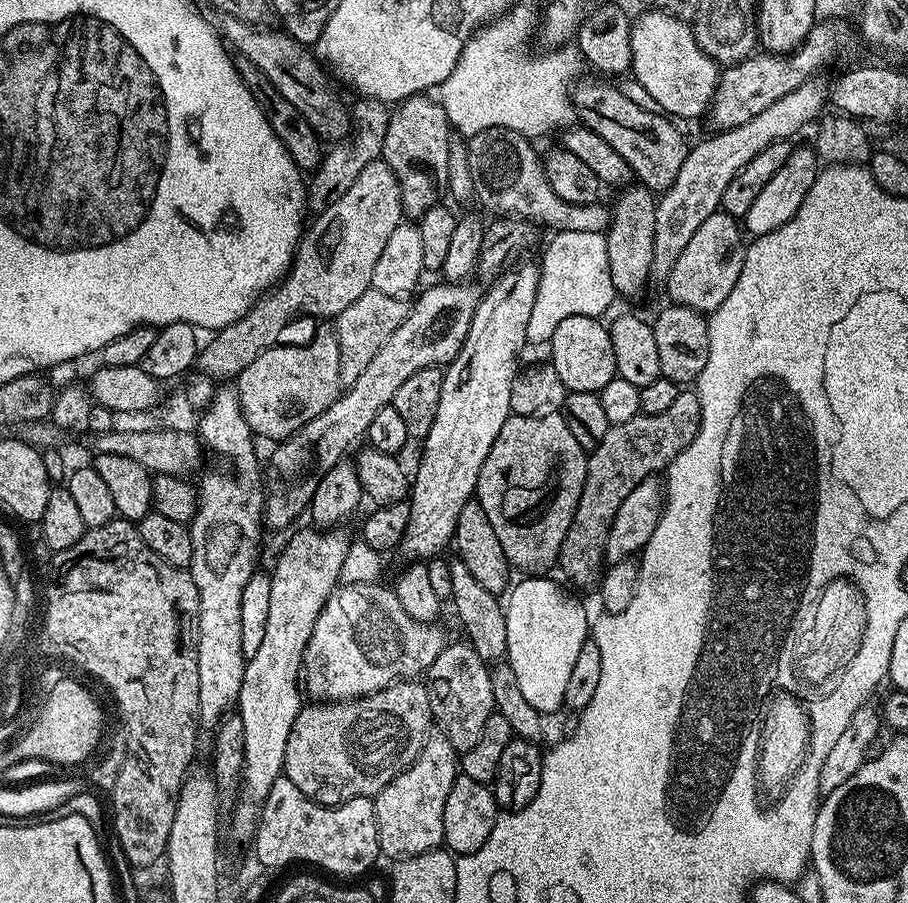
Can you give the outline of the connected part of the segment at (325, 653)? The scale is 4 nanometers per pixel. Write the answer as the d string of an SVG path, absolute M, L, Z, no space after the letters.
M380 582L371 584L343 584L330 594L326 606L318 614L318 622L314 622L314 630L310 634L310 642L304 651L302 669L302 688L312 695L316 702L339 702L342 700L359 700L386 686L395 684L397 680L420 678L427 673L430 665L442 654L446 647L444 632L439 623L418 622L402 610L402 602L398 602L395 591L391 587L383 588Z

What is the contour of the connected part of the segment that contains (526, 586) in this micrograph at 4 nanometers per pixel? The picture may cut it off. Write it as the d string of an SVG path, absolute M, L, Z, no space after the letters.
M532 574L511 585L507 593L504 617L506 618L506 663L518 677L518 686L526 702L542 714L564 708L566 685L582 646L590 640L588 612L576 596L571 596L560 584L544 574Z

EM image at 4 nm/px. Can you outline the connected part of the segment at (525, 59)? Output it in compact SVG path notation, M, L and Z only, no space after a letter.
M517 2L509 12L477 28L476 33L468 39L454 70L450 70L450 78L442 81L438 89L438 99L442 110L446 110L448 123L459 135L460 132L464 135L461 137L471 138L482 130L505 128L529 138L537 138L547 132L559 133L577 123L572 89L582 76L582 57L572 46L560 46L541 56L528 56L528 43L532 40L532 31L535 33L537 28L538 12L524 2Z

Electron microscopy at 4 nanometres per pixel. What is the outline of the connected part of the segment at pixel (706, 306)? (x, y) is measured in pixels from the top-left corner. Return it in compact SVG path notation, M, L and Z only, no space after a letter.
M723 210L710 214L702 226L686 242L686 250L674 262L670 274L666 277L668 284L668 300L681 304L690 310L698 310L711 314L726 302L726 294L734 290L734 282L738 282L738 274L742 274L742 262L746 251L746 236L742 224L735 216Z

